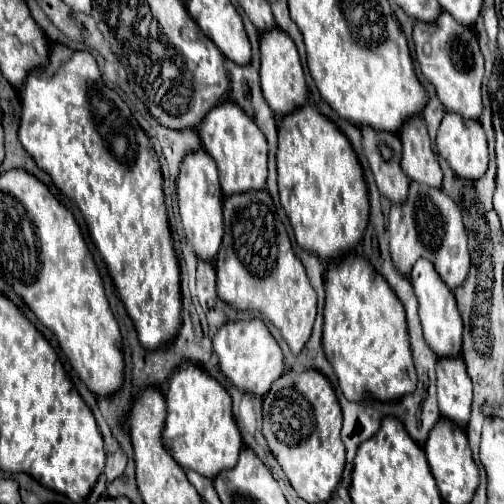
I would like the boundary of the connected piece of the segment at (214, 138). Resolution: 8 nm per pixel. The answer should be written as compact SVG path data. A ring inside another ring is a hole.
M235 102L217 104L201 122L199 136L201 136L203 148L217 162L219 184L221 184L221 190L225 196L241 194L245 190L263 190L265 188L267 154L269 154L265 134L261 134L257 124Z

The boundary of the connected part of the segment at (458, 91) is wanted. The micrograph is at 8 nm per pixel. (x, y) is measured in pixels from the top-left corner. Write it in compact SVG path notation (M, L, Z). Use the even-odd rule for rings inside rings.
M441 12L437 22L417 22L413 30L413 40L421 72L435 86L435 92L445 110L457 112L463 118L479 120L483 112L483 54L479 50L473 28L459 24L449 12Z

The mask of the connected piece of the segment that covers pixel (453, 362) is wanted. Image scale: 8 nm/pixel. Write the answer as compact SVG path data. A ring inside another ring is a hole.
M461 356L439 358L437 362L437 400L441 418L465 428L471 414L471 378Z

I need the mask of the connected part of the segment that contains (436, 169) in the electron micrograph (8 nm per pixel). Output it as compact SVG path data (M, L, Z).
M415 116L407 120L399 132L403 144L403 160L401 166L409 180L427 184L429 188L443 186L443 170L439 160L431 148L431 140L427 134L427 126L423 118Z

